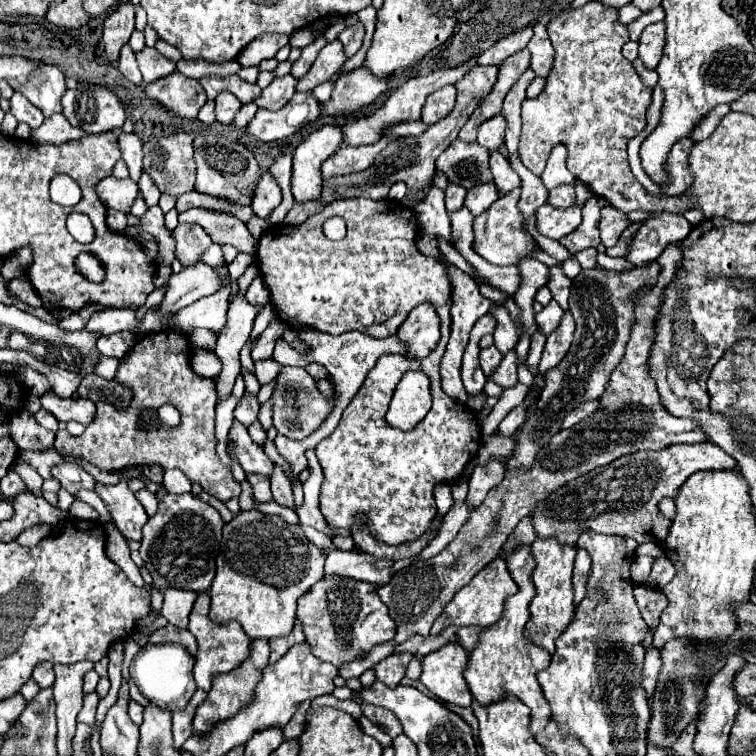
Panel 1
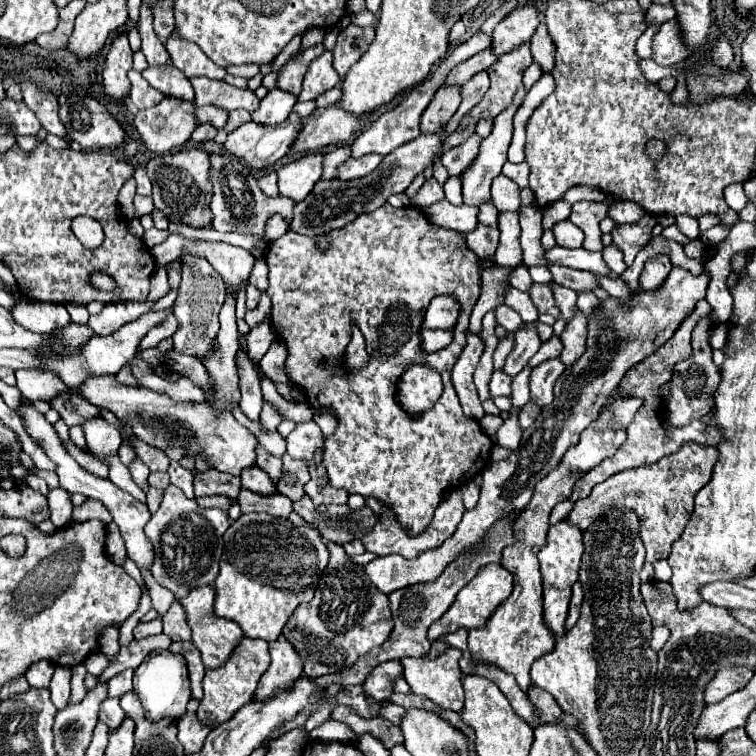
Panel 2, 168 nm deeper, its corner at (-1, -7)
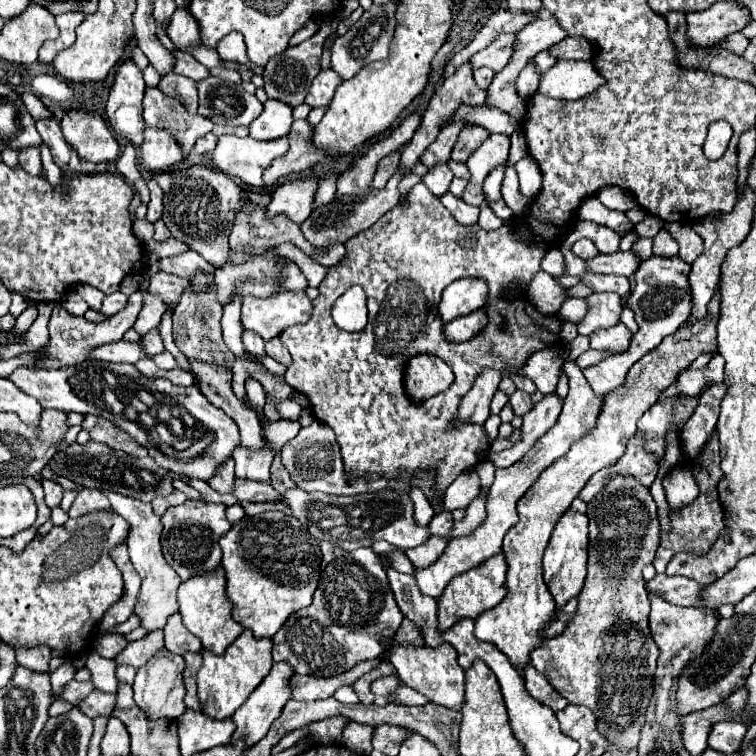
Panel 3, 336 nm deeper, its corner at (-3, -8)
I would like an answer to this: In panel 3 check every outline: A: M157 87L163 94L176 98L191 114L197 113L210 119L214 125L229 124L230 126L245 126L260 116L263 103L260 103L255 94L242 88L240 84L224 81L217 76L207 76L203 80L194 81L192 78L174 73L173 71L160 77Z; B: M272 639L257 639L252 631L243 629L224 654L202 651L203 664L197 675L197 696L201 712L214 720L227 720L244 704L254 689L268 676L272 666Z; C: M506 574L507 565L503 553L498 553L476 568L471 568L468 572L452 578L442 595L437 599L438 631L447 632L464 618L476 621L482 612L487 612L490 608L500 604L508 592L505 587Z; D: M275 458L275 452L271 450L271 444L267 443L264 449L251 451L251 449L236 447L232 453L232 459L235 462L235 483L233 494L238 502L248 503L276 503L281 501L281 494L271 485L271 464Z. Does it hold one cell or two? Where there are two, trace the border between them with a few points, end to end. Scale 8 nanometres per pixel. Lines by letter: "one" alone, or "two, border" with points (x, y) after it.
A: two, border (197, 81), (198, 97), (197, 112)
B: one
C: one
D: two, border (235, 479), (251, 479), (270, 483)

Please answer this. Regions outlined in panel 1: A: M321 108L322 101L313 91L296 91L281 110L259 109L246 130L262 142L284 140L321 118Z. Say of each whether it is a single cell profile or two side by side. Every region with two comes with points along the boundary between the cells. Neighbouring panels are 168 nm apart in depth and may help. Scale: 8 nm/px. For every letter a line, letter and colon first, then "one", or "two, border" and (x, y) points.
A: one

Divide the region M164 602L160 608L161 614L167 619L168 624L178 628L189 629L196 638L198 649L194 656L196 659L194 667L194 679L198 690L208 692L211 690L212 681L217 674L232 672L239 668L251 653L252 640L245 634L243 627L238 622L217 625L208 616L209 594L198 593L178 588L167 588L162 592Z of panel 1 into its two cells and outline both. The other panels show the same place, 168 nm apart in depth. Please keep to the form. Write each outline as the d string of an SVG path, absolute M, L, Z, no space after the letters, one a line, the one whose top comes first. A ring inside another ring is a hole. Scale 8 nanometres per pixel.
M167 588L162 594L164 602L160 611L163 617L167 619L168 624L188 629L189 615L191 615L199 593L178 588Z
M199 593L195 600L191 615L189 615L188 629L196 638L198 649L194 656L196 659L194 667L194 679L198 690L208 692L211 690L212 681L217 674L232 672L234 668L239 668L251 653L252 640L245 634L243 627L238 622L217 625L208 616L209 594Z

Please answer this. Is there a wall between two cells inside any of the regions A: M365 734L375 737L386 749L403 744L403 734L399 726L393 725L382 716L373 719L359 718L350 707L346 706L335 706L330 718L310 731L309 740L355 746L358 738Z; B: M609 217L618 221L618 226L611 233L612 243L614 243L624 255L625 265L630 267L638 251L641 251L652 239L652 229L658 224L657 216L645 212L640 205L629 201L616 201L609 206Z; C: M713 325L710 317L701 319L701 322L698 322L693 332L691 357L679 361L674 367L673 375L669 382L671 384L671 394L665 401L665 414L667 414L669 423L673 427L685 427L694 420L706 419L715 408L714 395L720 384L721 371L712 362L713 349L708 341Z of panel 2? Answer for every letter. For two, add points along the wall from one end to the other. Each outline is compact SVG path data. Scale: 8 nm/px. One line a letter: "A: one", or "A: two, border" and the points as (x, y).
A: two, border (330, 718), (343, 722), (358, 737)
B: two, border (645, 212), (637, 221), (618, 223)
C: one

